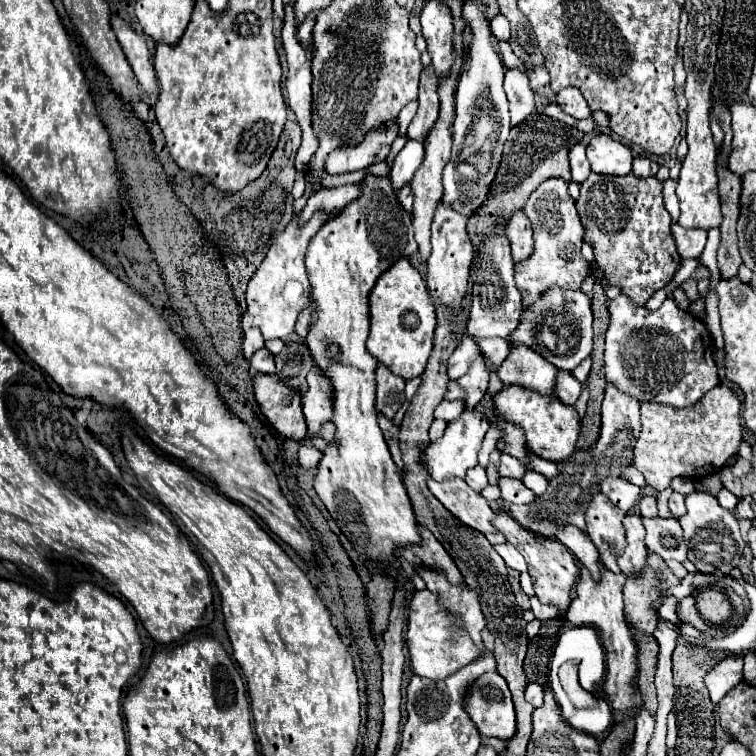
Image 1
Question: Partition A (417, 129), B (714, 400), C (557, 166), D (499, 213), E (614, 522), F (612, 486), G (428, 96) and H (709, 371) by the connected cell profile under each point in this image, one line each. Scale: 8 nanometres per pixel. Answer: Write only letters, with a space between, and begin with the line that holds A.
A G
B
C D
E
F
H

